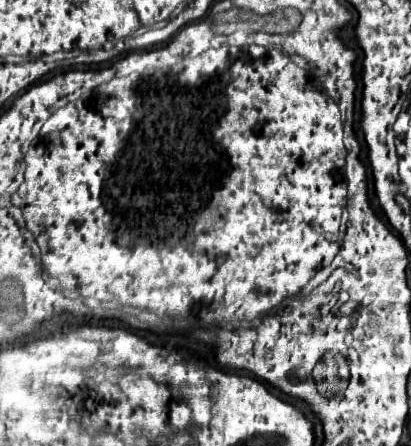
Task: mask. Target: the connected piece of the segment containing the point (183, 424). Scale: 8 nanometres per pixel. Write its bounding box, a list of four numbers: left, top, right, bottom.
[172,401,192,429]

